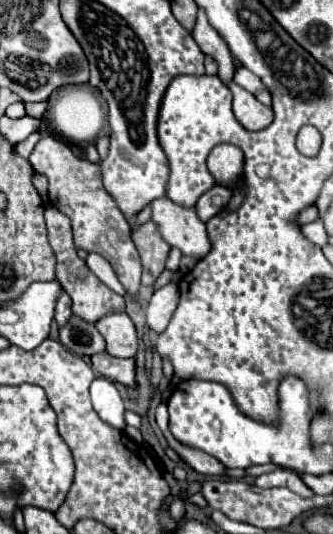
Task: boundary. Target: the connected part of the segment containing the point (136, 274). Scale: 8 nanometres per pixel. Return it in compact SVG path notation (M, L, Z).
M50 135L42 137L36 143L30 155L30 163L36 173L46 175L50 185L50 203L54 207L58 205L58 209L70 217L76 249L84 249L88 253L98 253L106 257L114 267L124 291L136 299L140 291L140 275L142 275L140 257L130 239L130 225L126 217L122 217L122 211L114 205L114 197L110 197L106 189L102 189L102 173L98 169L100 163L78 159L66 143Z

